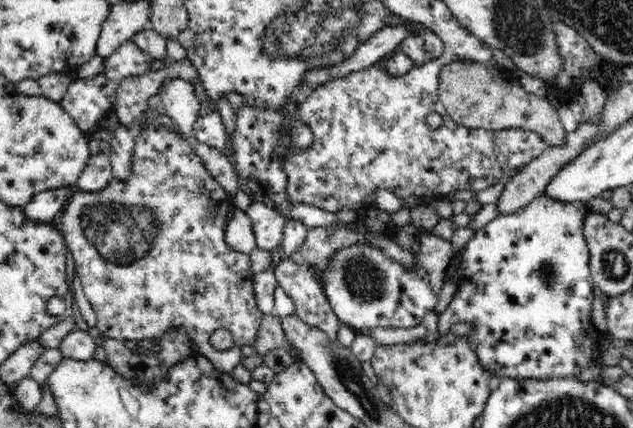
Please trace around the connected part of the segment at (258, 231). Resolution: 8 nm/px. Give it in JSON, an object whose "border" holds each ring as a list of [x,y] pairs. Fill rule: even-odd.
{"border":[[[260,198],[252,199],[246,214],[252,220],[257,247],[271,252],[278,249],[284,237],[283,229],[287,218]]]}

